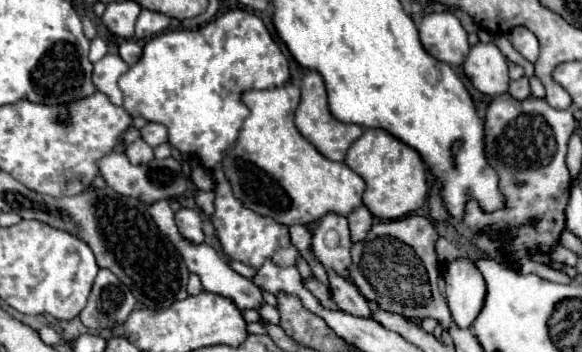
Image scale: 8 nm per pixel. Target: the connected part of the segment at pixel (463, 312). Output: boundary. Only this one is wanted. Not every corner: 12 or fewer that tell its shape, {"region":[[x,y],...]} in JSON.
{"region":[[472,260],[448,262],[444,280],[452,320],[470,328],[486,298]]}

